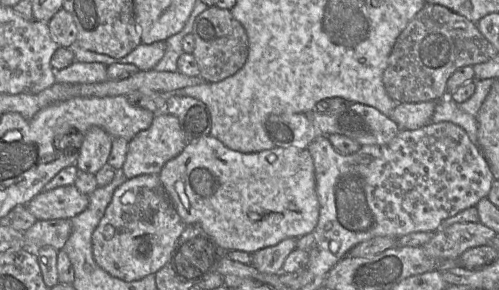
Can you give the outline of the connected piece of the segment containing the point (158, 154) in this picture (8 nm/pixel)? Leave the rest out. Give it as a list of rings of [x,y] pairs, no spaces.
[[[165,111],[159,112],[149,128],[140,131],[129,141],[122,172],[126,179],[143,174],[159,175],[165,163],[178,156],[185,146],[185,135],[178,118]]]

